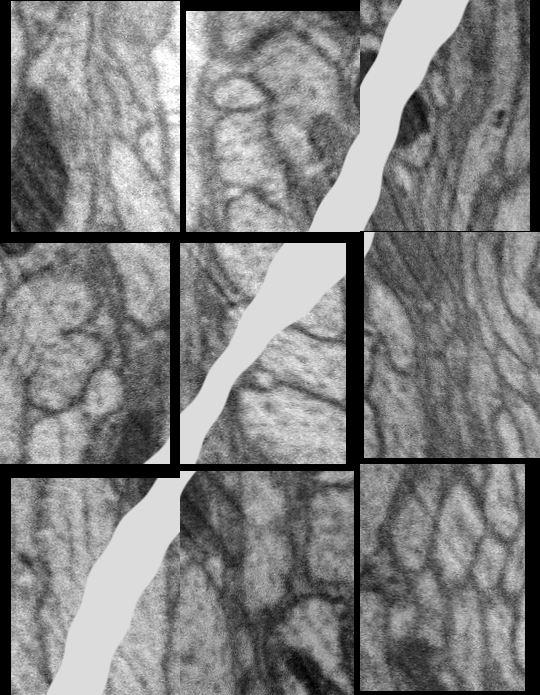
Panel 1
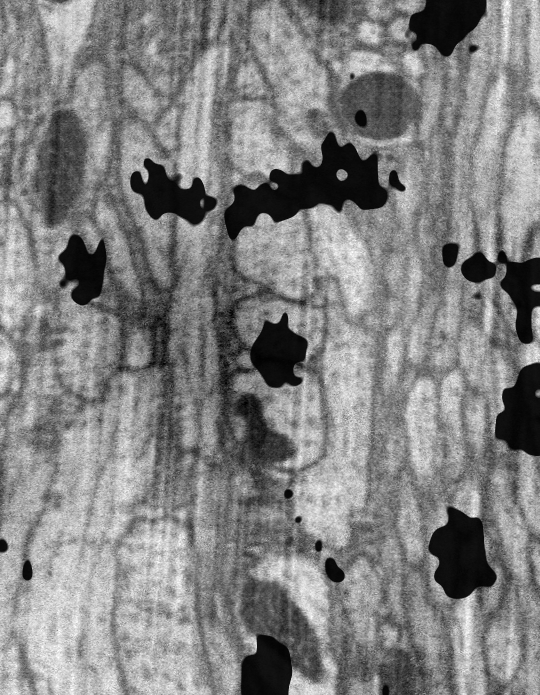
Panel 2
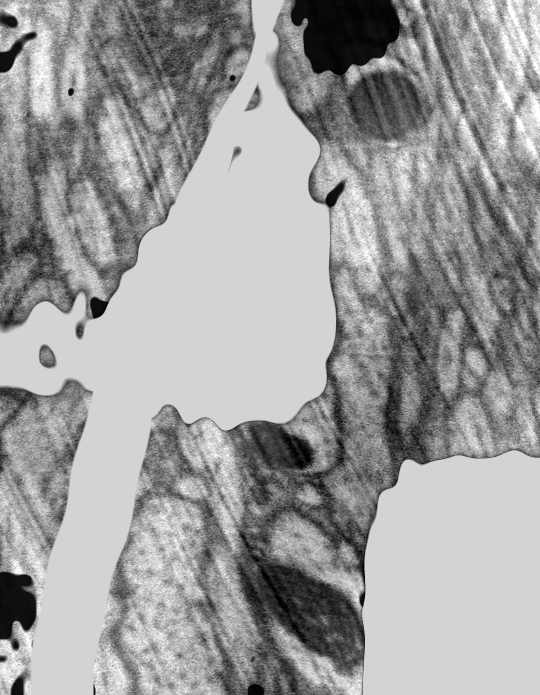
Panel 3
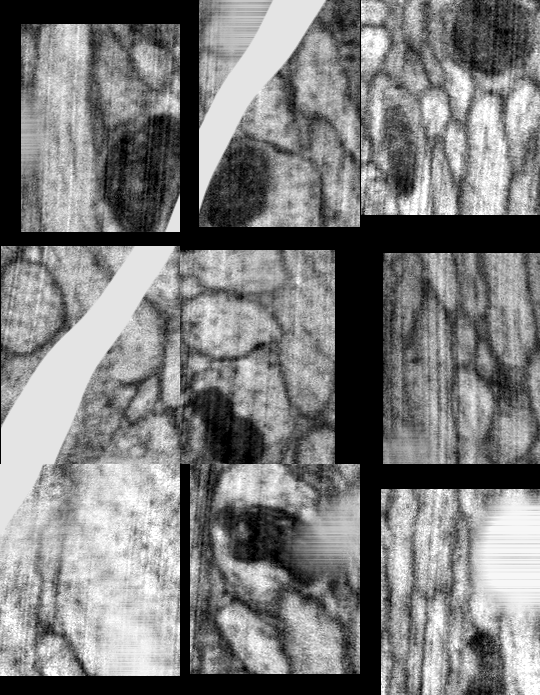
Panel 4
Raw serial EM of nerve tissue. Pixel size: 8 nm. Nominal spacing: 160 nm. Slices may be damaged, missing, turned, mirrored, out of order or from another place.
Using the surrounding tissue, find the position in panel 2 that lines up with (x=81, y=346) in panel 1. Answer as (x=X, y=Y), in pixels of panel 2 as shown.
(x=120, y=340)

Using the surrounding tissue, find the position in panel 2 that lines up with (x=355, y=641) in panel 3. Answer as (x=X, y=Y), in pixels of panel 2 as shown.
(x=301, y=622)

